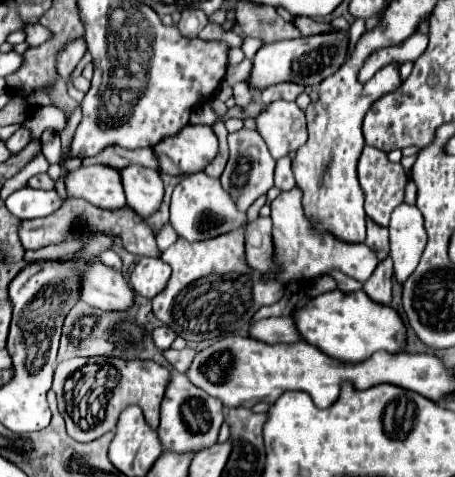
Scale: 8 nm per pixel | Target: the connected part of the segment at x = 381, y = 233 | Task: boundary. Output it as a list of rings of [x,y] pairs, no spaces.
[[[366,221],[366,241],[364,241],[376,257],[382,261],[388,255],[388,229],[382,225],[374,225],[374,221]]]

